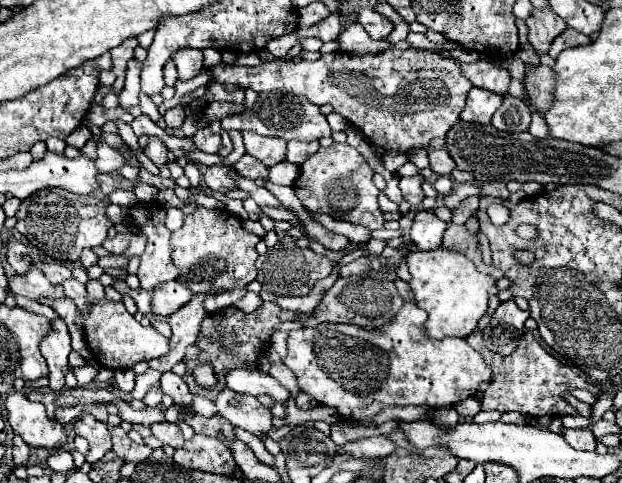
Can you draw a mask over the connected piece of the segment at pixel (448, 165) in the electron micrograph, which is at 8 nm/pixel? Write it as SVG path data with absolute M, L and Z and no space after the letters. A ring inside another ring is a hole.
M446 149L430 151L428 157L430 157L430 169L432 169L436 175L450 175L450 173L456 169L456 163L450 159L450 155L448 155Z

